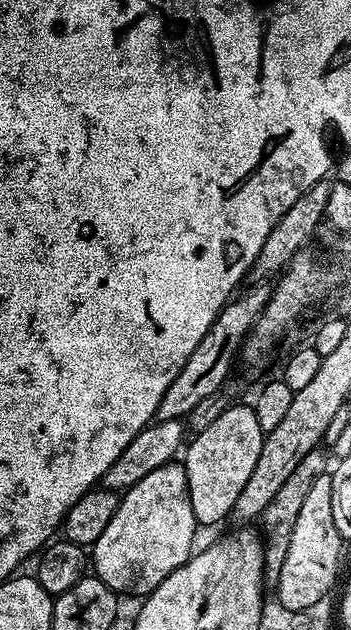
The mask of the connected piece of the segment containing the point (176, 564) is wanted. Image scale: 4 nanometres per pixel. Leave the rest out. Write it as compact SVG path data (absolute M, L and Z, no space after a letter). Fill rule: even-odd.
M179 462L161 466L153 470L153 474L145 474L141 482L122 493L117 514L113 514L109 526L105 526L101 538L97 538L97 542L90 549L89 560L93 565L94 575L116 594L146 597L147 593L153 591L166 576L173 574L173 570L180 568L193 555L193 549L196 547L195 531L197 525L193 514L193 502L189 498L187 469Z

